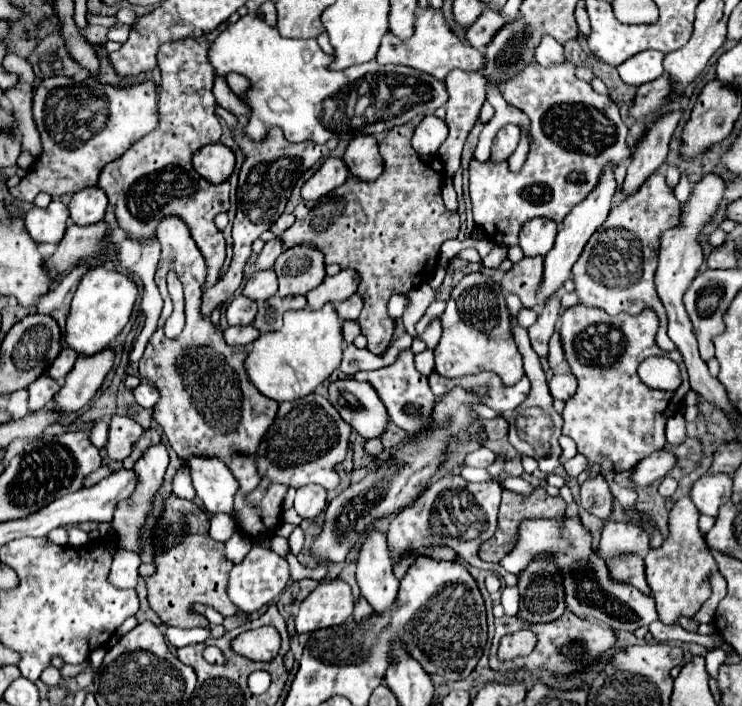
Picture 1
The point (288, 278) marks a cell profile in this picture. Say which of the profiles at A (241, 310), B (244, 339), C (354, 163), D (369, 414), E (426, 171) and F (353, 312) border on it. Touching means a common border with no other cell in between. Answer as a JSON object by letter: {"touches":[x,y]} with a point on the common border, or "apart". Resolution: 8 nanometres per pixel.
{"A":"apart","B":"apart","C":"apart","D":"apart","E":{"touches":[311,245]},"F":"apart"}

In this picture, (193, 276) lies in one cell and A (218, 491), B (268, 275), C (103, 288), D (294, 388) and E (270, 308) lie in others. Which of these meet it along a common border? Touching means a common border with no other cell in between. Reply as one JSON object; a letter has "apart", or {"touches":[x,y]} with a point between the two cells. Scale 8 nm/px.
{"A":{"touches":[227,467]},"B":"apart","C":"apart","D":{"touches":[253,384]},"E":"apart"}

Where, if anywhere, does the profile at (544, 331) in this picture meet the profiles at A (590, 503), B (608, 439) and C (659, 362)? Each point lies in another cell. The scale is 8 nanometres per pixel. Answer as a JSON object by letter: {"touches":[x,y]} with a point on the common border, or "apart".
{"A":"apart","B":{"touches":[558,319]},"C":"apart"}

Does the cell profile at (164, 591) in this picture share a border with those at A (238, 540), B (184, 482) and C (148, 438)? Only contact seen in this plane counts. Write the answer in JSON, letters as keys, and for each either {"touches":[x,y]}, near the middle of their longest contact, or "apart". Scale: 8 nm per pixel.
{"A":{"touches":[227,557]},"B":{"touches":[183,498]},"C":"apart"}

